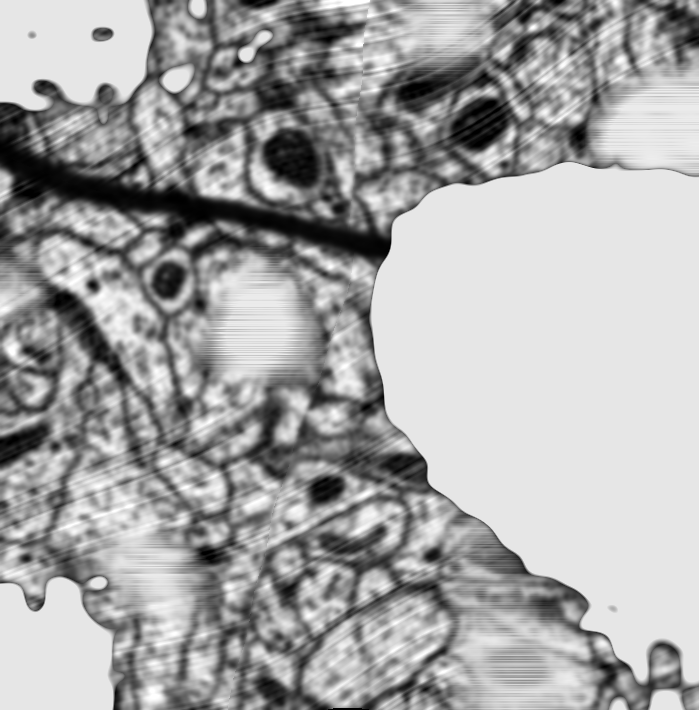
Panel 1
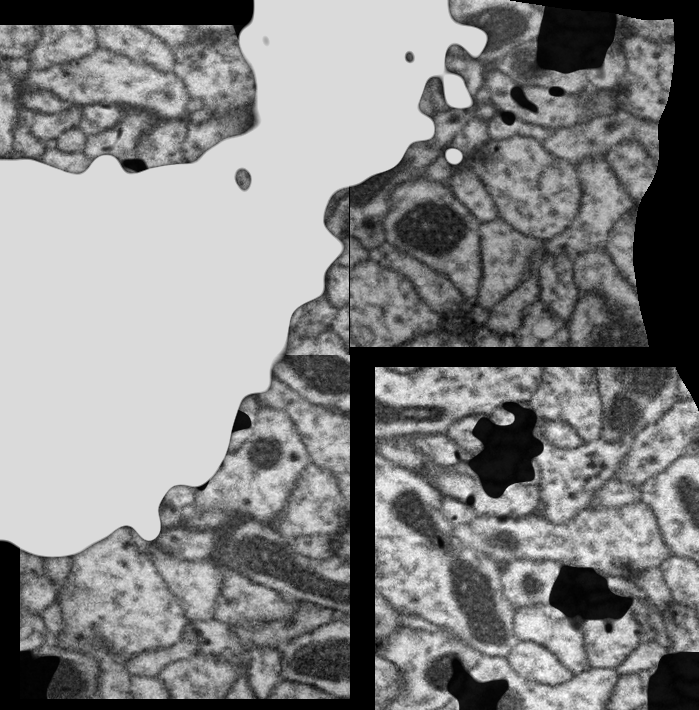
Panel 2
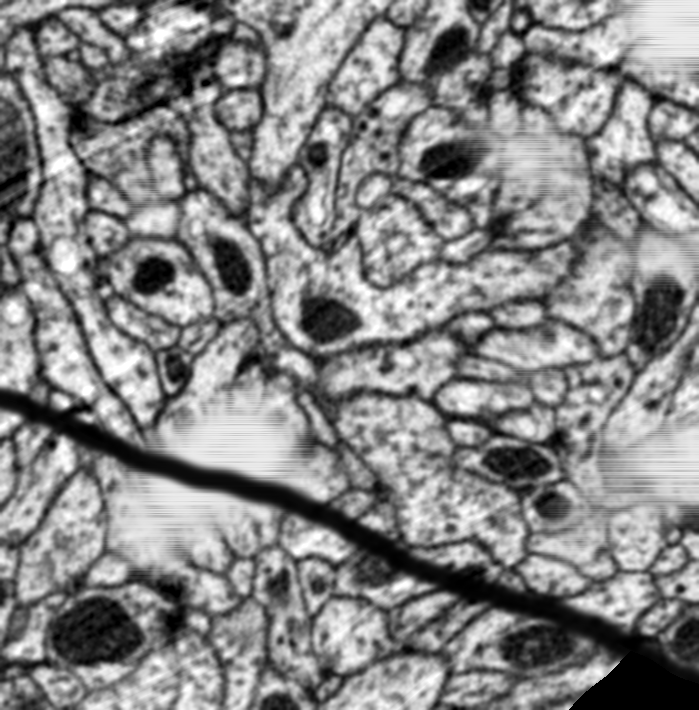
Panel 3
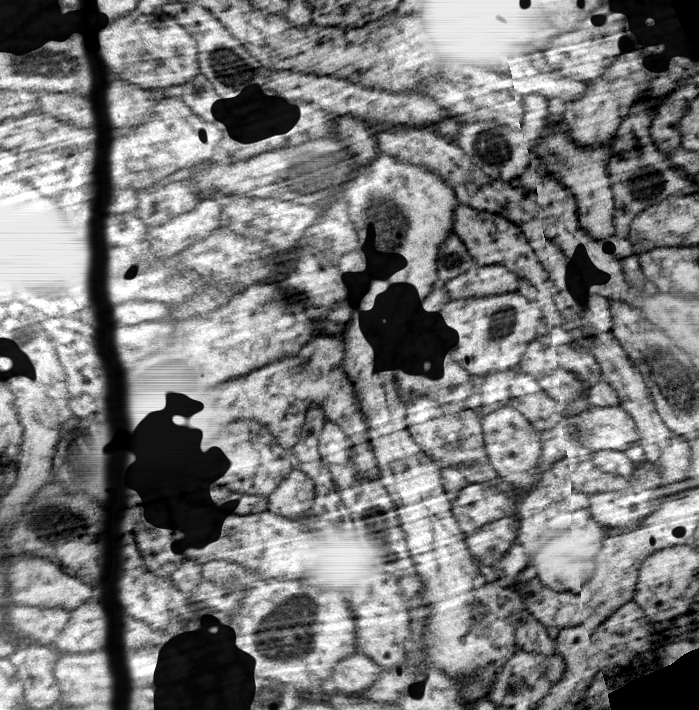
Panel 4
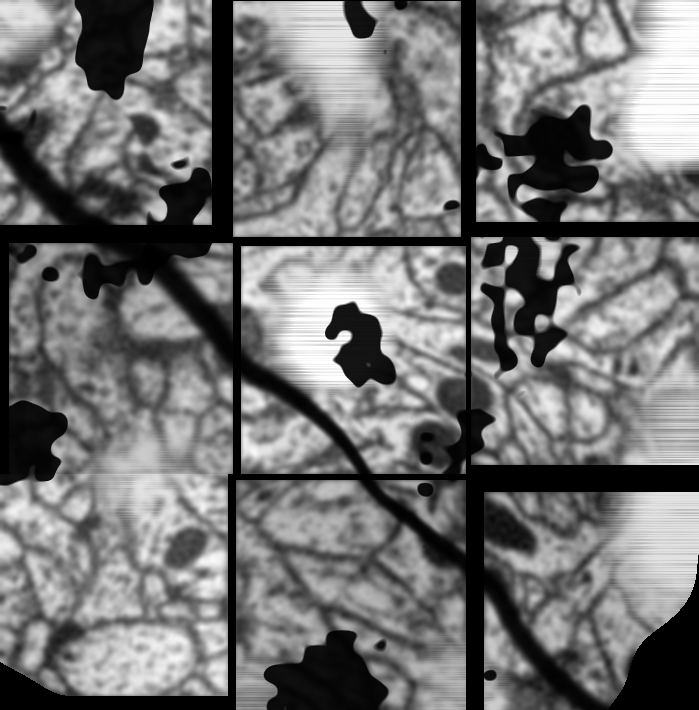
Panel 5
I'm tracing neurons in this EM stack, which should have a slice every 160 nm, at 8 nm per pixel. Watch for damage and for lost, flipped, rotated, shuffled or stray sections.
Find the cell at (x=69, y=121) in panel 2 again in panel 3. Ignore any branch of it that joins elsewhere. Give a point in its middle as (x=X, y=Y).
(x=54, y=36)

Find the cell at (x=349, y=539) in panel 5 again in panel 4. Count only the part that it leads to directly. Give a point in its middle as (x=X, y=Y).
(x=177, y=139)

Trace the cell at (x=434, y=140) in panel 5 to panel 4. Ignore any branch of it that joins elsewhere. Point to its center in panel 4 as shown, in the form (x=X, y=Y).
(x=292, y=496)

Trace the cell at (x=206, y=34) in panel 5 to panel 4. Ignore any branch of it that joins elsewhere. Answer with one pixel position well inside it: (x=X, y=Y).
(x=610, y=427)

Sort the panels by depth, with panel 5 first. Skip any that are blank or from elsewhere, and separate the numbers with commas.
5, 4, 3, 2, 1

